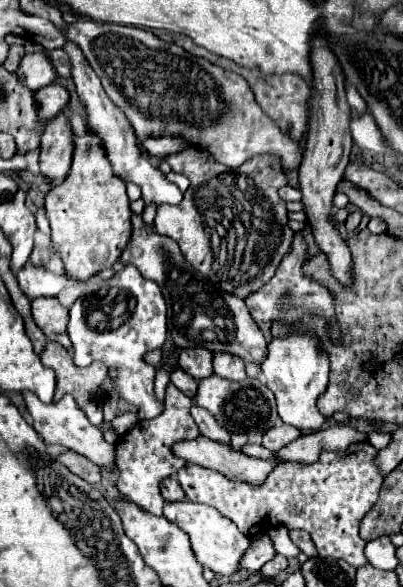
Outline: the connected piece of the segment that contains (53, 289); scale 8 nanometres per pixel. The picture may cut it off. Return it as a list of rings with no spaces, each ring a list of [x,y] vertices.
[[[27,262],[25,268],[19,270],[17,274],[21,290],[29,296],[29,300],[39,298],[39,296],[57,296],[63,288],[73,284],[69,278],[61,274],[53,274],[43,266],[33,266]]]

